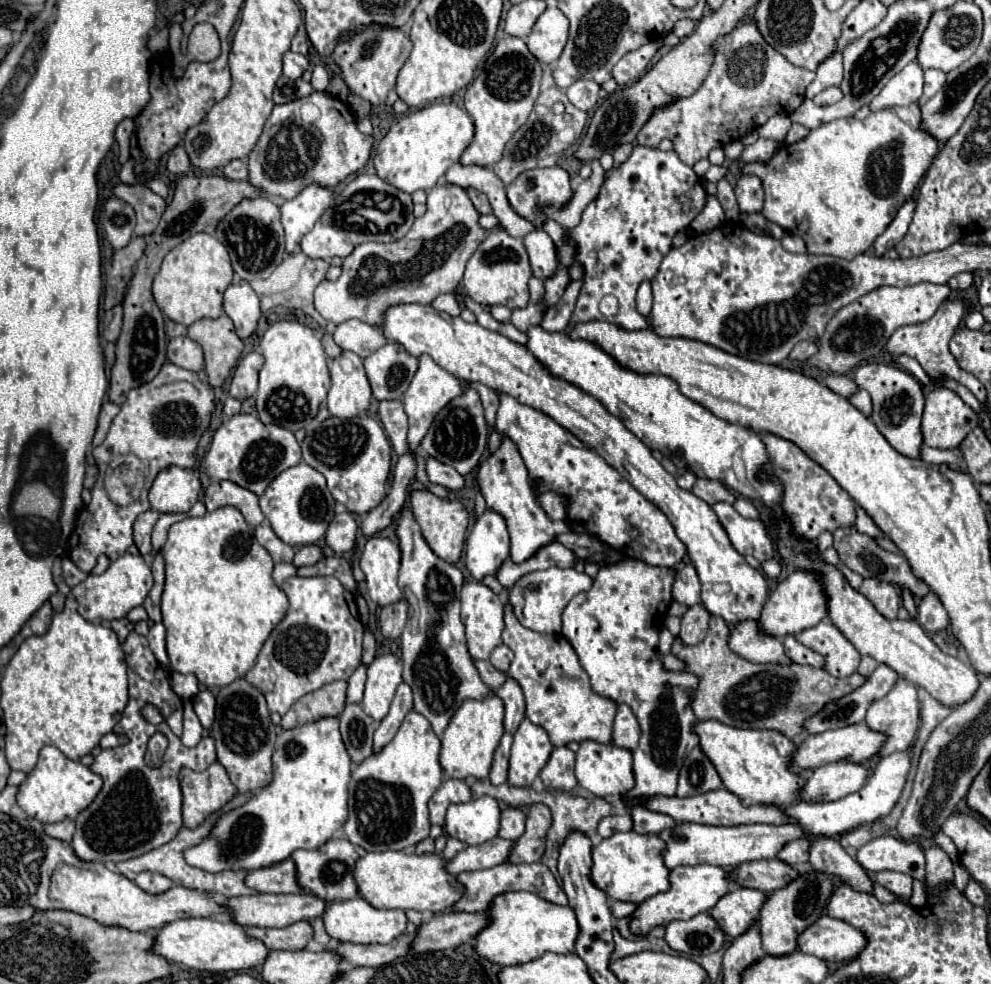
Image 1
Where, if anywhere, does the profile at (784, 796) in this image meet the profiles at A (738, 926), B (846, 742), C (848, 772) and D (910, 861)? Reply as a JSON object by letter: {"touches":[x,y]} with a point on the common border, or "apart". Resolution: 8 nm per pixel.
{"A":"apart","B":{"touches":[791,761]},"C":{"touches":[801,787]},"D":"apart"}

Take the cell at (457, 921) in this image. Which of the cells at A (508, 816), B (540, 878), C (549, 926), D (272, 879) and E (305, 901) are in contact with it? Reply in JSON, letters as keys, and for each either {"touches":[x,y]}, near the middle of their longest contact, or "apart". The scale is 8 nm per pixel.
{"A":"apart","B":{"touches":[469,911]},"C":{"touches":[485,927]},"D":"apart","E":"apart"}

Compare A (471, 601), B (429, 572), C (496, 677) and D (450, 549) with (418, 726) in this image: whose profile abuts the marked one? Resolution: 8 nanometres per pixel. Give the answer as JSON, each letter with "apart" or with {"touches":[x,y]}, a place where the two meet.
{"A":"apart","B":{"touches":[428,722]},"C":"apart","D":"apart"}

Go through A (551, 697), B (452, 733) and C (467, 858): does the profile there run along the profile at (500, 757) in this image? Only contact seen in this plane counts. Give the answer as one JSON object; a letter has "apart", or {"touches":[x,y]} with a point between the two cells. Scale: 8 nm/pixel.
{"A":"apart","B":{"touches":[493,754]},"C":"apart"}

